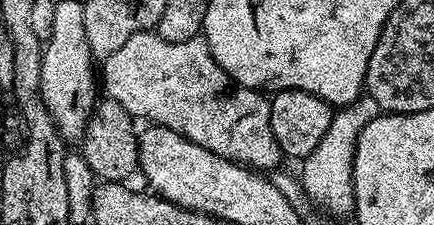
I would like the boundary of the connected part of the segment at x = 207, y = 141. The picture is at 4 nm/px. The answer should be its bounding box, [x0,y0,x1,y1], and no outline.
[102,30,281,172]

